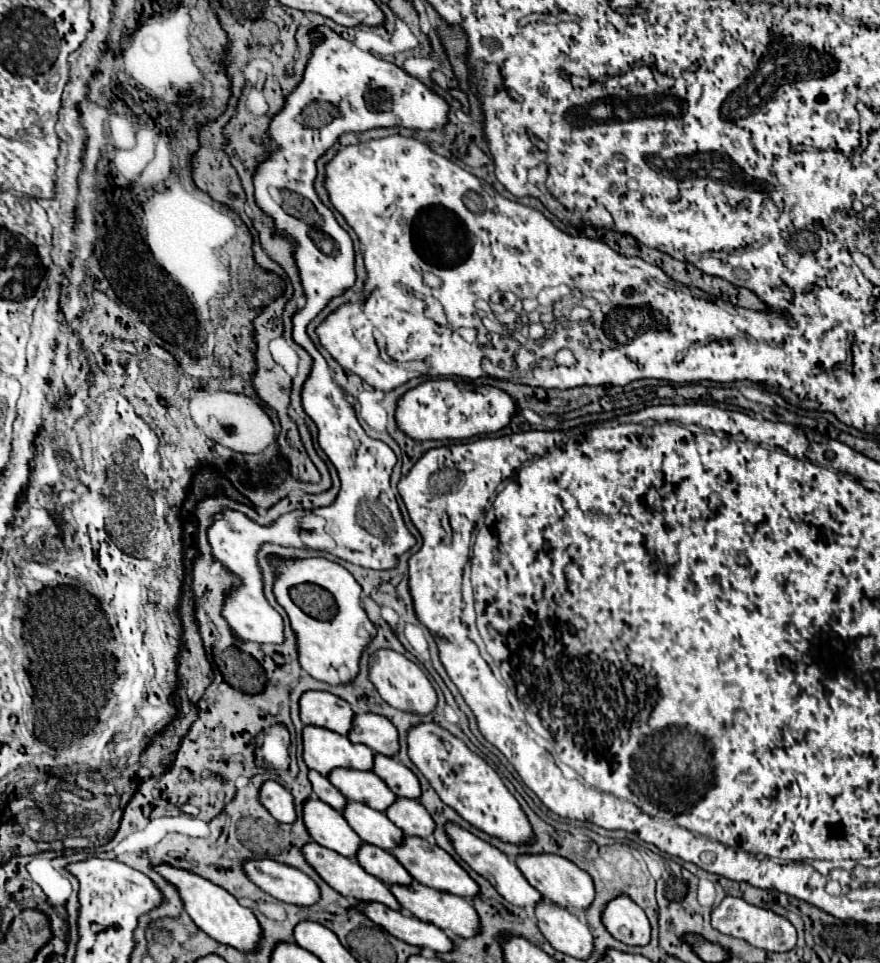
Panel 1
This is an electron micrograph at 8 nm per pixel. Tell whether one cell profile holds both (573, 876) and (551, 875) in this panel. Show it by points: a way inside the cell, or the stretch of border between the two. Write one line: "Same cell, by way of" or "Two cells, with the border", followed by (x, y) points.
Same cell, by way of (563, 872)

